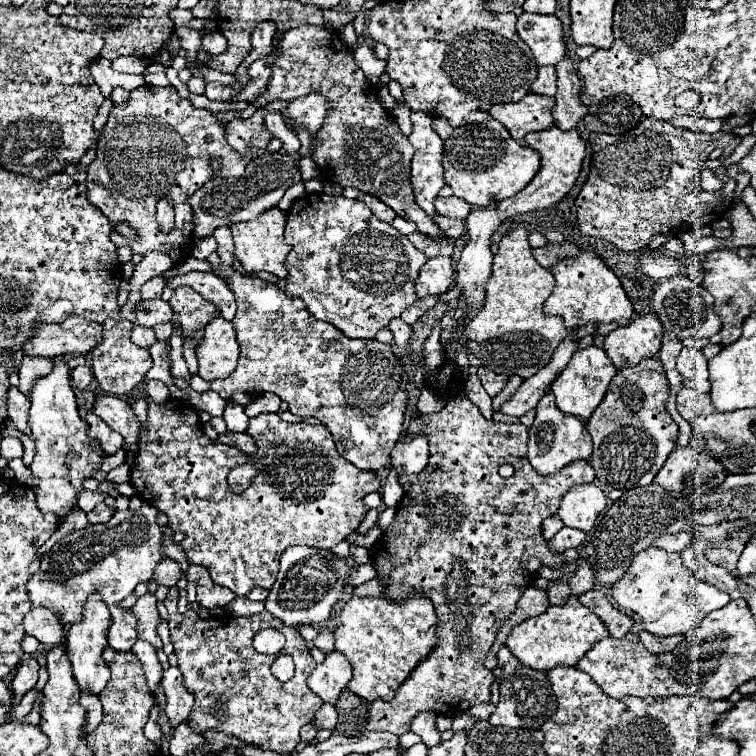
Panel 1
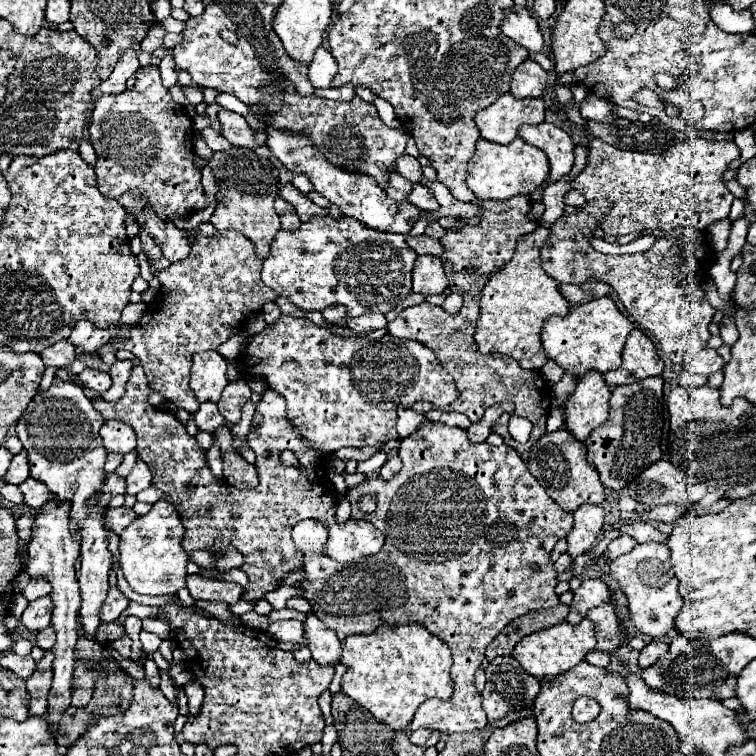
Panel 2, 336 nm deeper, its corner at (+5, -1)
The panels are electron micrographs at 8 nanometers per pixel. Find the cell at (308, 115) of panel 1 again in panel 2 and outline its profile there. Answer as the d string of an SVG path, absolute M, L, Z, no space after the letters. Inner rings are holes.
M220 110L218 120L222 124L222 134L234 146L244 146L244 148L252 148L252 150L266 146L266 130L262 128L262 130L254 132L244 116L234 114L230 110Z

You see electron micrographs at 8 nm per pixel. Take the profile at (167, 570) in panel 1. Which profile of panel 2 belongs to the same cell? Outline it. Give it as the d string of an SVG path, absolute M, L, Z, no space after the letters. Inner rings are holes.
M110 586L108 598L106 598L106 602L102 604L102 610L100 610L100 618L104 622L114 622L126 608L128 608L126 594L118 586Z

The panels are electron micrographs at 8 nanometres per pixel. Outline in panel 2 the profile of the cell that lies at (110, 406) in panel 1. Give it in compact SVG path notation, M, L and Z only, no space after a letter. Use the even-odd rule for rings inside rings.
M136 460L130 476L126 478L126 494L138 494L140 490L148 488L152 482L152 472L148 466L144 466L142 460Z

